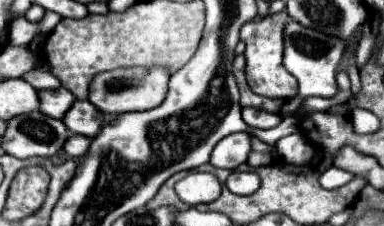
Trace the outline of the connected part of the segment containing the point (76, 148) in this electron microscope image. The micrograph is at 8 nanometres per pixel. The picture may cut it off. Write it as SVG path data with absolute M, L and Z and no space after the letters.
M70 135L70 139L66 139L64 151L70 157L80 159L80 155L84 155L88 151L88 145L90 145L90 139L88 137L84 137L84 135Z

